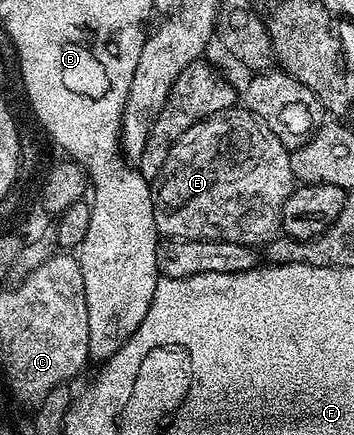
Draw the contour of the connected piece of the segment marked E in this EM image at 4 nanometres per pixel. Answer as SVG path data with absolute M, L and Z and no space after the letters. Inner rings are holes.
M234 106L219 114L211 114L206 120L195 122L191 130L187 130L173 145L167 154L167 162L163 162L163 170L158 174L153 188L153 213L155 226L162 237L179 239L225 240L227 242L264 246L278 235L281 228L281 211L287 198L293 193L295 179L291 170L290 149L255 114L251 114L244 106Z

